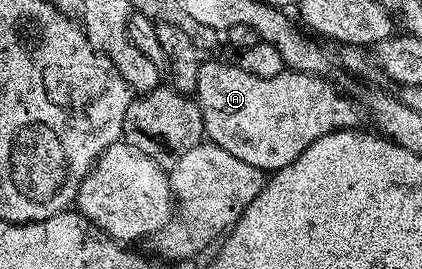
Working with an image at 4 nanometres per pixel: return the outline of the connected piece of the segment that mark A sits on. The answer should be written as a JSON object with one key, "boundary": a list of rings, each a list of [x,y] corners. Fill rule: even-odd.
{"boundary":[[[213,59],[210,61],[202,62],[201,68],[199,69],[199,73],[197,74],[197,90],[195,92],[195,98],[197,101],[197,108],[201,111],[201,116],[203,117],[203,135],[206,140],[210,143],[214,143],[215,145],[219,145],[219,149],[227,149],[227,153],[231,153],[231,157],[239,157],[239,161],[247,161],[247,165],[255,165],[255,169],[259,169],[260,171],[266,173],[272,173],[278,171],[279,169],[283,169],[287,165],[291,165],[291,161],[295,161],[295,157],[299,157],[299,153],[303,153],[303,149],[307,149],[307,145],[311,145],[311,141],[319,141],[319,137],[325,137],[327,133],[335,133],[336,131],[348,131],[350,129],[357,129],[362,126],[361,123],[361,111],[362,108],[359,106],[357,108],[357,103],[353,99],[348,99],[347,96],[344,95],[343,92],[340,91],[337,87],[332,87],[331,84],[328,83],[328,78],[319,76],[319,75],[308,75],[306,71],[290,71],[288,69],[281,71],[275,77],[255,77],[255,73],[247,73],[247,69],[243,69],[236,62],[233,63],[220,63],[219,60]]]}

